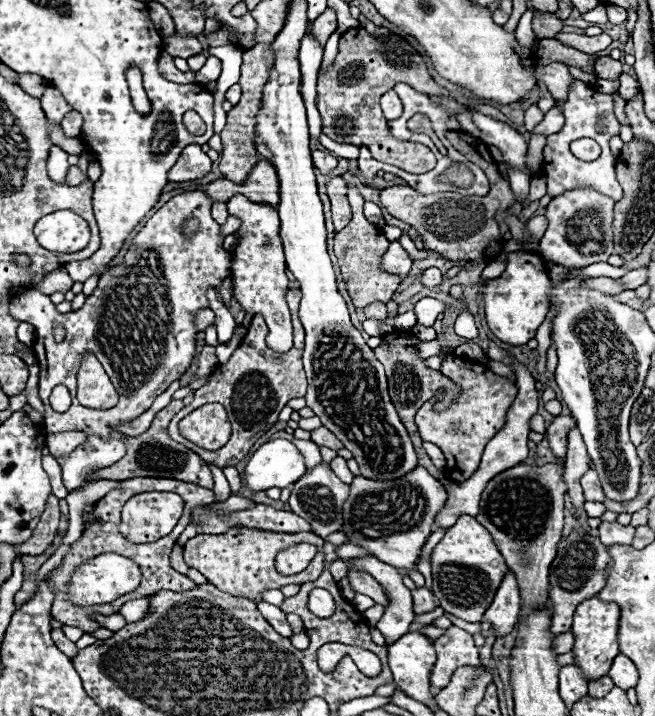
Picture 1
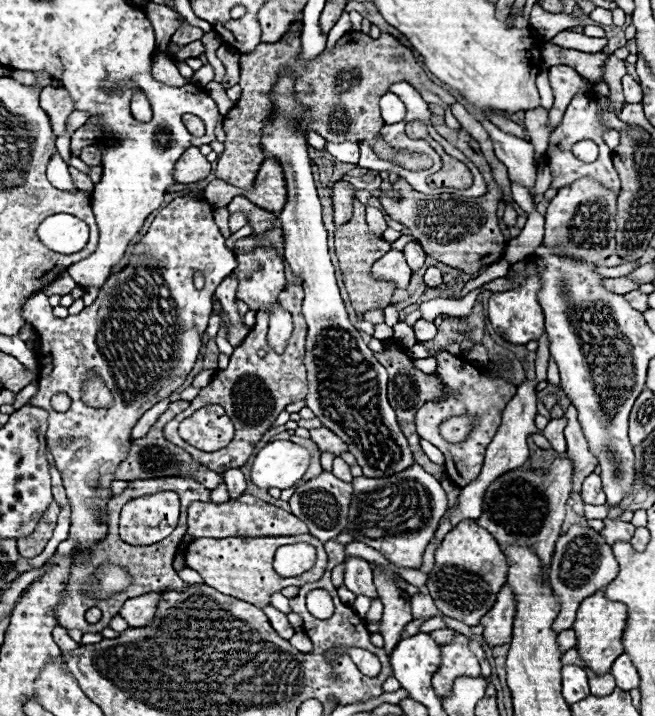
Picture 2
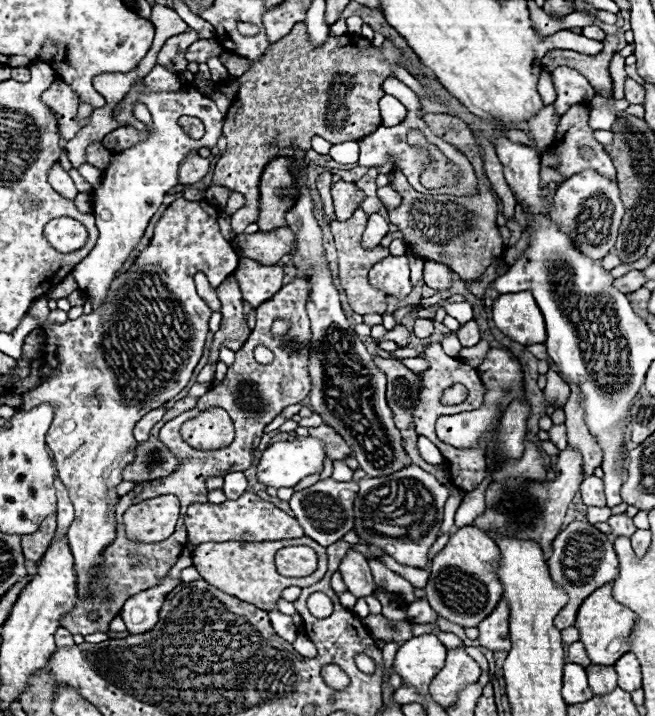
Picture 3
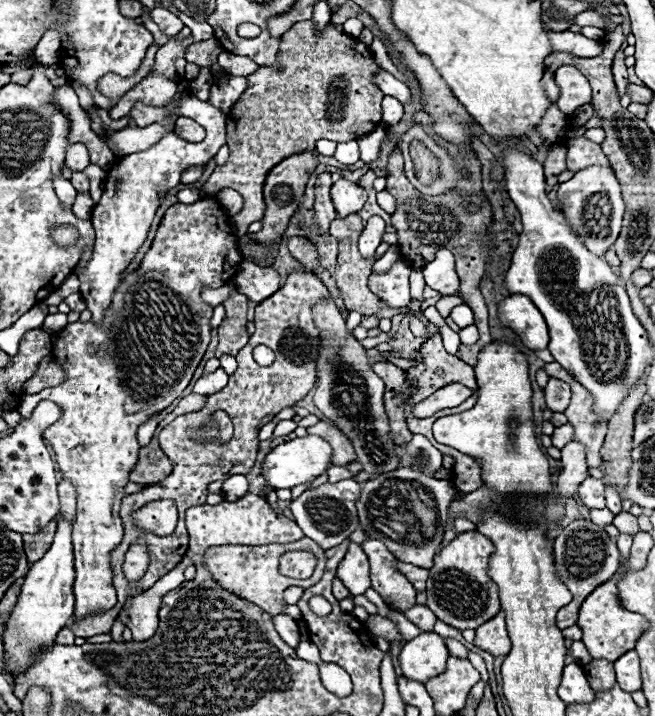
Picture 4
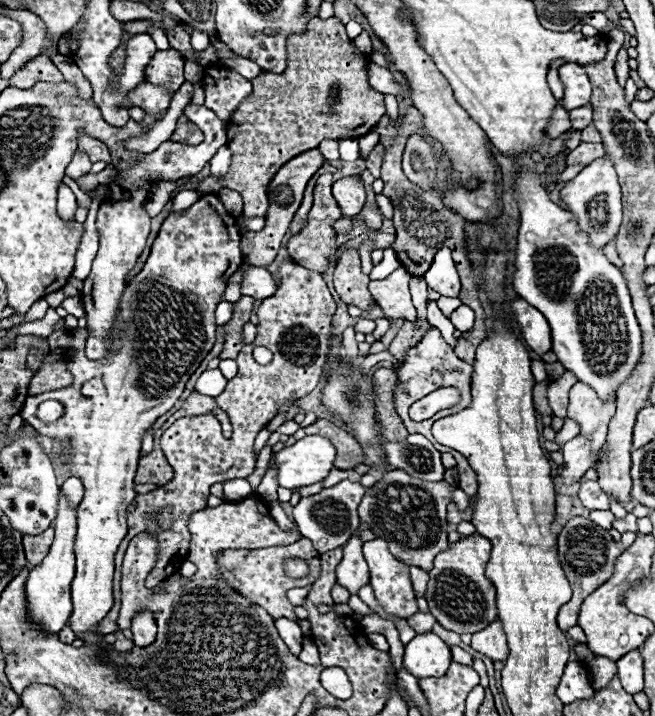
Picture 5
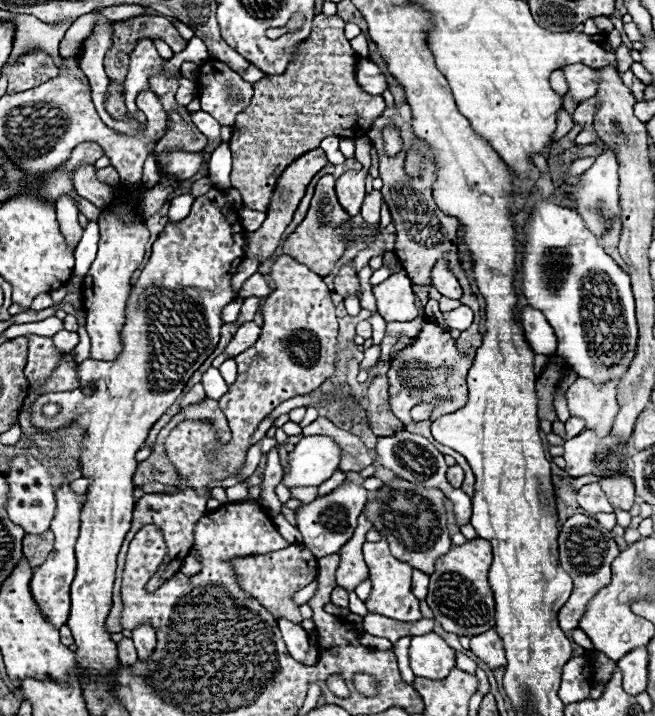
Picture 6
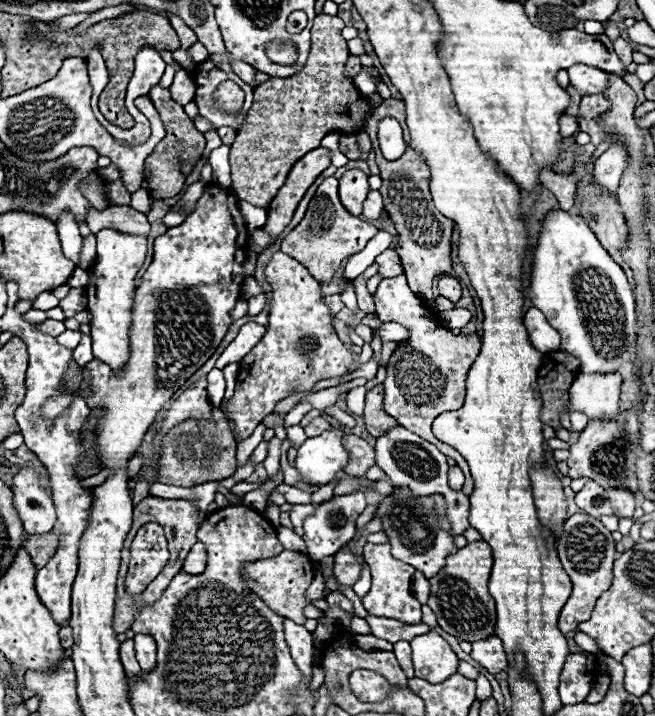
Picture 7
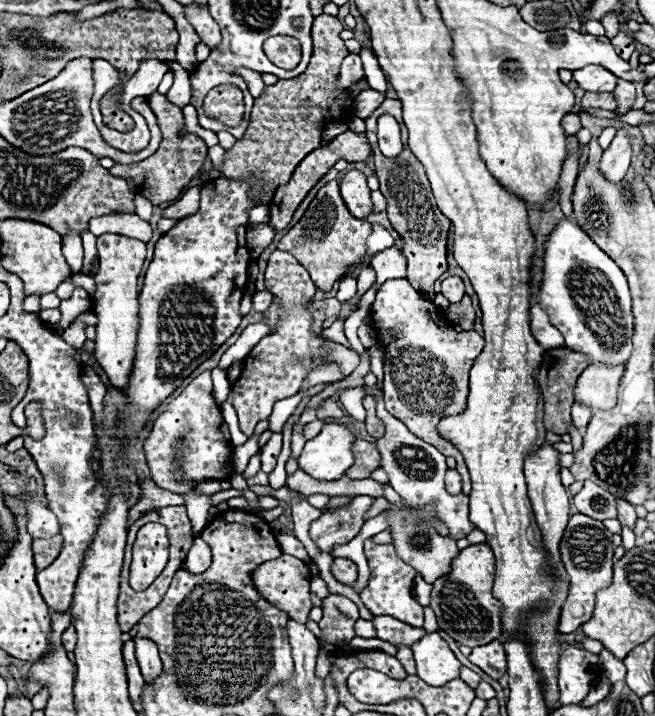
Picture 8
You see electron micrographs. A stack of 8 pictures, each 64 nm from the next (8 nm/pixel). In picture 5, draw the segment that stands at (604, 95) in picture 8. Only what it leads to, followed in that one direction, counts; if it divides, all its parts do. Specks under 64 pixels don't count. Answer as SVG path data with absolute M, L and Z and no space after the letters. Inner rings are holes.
M592 104L572 110L570 112L570 120L572 120L572 128L574 130L584 130L586 126L590 126L592 124Z

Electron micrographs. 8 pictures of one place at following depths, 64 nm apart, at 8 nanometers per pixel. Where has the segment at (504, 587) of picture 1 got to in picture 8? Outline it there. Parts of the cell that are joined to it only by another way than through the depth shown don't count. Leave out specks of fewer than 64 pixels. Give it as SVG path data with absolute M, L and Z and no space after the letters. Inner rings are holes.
M500 640L486 646L476 646L468 658L494 680L500 680L506 674L506 652Z

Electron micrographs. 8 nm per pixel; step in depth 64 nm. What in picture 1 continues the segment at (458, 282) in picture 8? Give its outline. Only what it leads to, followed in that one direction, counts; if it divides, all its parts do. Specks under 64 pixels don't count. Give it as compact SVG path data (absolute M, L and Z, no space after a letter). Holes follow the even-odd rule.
M428 268L424 274L422 274L422 284L432 288L432 286L438 286L442 282L442 272L438 268Z

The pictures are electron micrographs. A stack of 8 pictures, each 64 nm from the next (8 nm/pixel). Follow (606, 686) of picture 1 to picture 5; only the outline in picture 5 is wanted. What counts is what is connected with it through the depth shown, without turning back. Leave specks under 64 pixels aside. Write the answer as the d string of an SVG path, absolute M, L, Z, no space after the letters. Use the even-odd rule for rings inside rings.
M594 656L594 660L588 662L588 670L592 674L594 690L600 690L616 676L616 662L612 662L604 656Z

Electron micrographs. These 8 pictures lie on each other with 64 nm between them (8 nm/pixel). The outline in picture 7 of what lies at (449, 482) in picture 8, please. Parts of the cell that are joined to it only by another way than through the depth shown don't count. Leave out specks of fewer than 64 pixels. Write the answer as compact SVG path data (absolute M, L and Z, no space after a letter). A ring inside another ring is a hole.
M452 466L452 468L448 470L448 484L450 484L452 490L460 490L460 488L462 488L462 484L464 484L464 474L462 474L462 470L460 470L458 466Z

